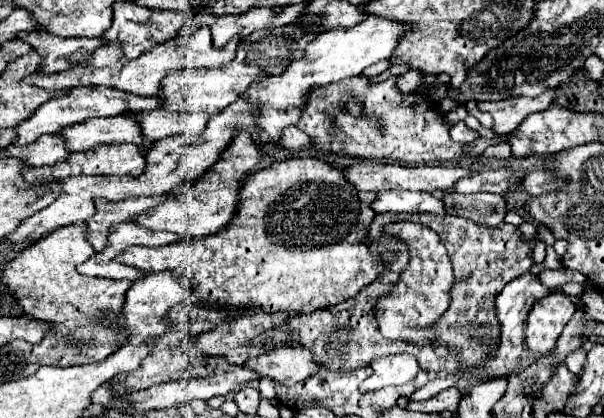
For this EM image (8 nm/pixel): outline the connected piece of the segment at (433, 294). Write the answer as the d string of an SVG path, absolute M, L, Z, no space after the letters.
M416 222L388 224L384 226L384 234L406 242L410 260L408 260L406 270L400 274L394 290L390 290L388 294L382 294L376 300L374 316L378 322L378 330L388 340L402 340L402 342L410 342L418 346L432 344L432 340L436 338L426 328L432 326L432 322L436 322L448 310L450 288L454 284L452 262L446 254L446 248L434 230L430 230L428 226L416 224Z

